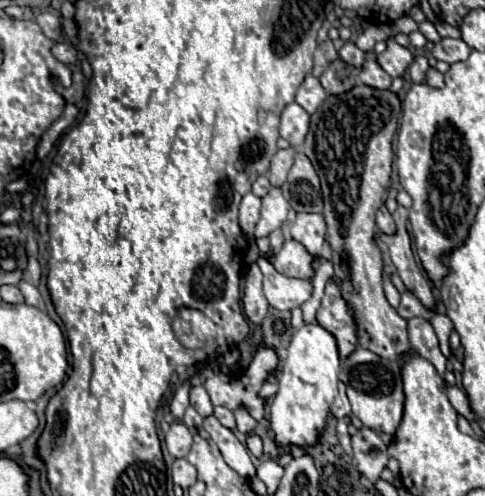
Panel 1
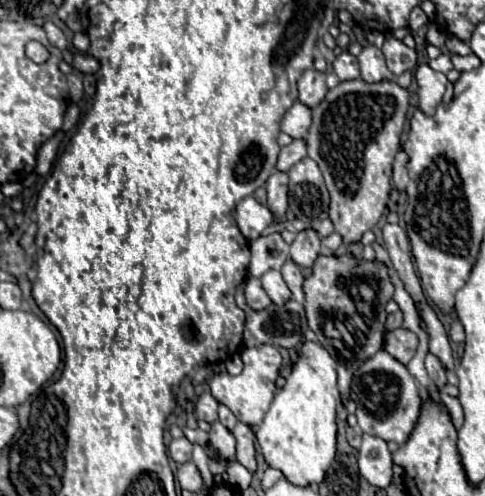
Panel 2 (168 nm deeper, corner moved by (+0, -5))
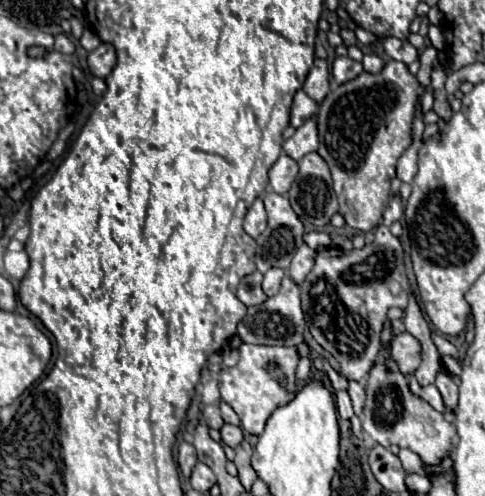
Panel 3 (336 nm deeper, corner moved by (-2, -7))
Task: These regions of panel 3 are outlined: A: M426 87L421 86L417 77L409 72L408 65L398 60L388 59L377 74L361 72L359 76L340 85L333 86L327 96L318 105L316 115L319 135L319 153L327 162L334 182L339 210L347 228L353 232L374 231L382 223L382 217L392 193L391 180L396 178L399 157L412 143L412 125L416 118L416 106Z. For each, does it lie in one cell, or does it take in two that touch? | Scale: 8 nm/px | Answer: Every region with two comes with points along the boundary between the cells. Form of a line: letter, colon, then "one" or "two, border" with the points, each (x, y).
A: one

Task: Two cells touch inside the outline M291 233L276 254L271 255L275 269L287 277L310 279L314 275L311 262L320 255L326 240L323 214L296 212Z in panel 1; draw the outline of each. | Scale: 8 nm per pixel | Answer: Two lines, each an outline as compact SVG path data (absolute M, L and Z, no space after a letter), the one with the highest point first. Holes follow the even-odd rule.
M296 212L294 216L297 219L291 225L291 233L288 233L288 236L301 244L311 255L320 255L324 242L327 241L325 236L327 227L323 214Z
M289 236L282 243L279 251L271 255L275 269L287 277L310 279L314 275L311 262L315 256L306 252L301 244Z

